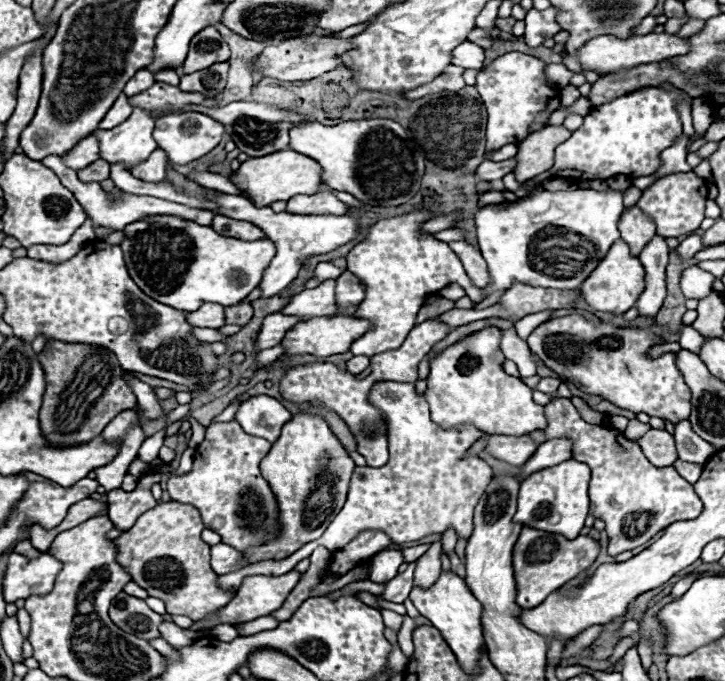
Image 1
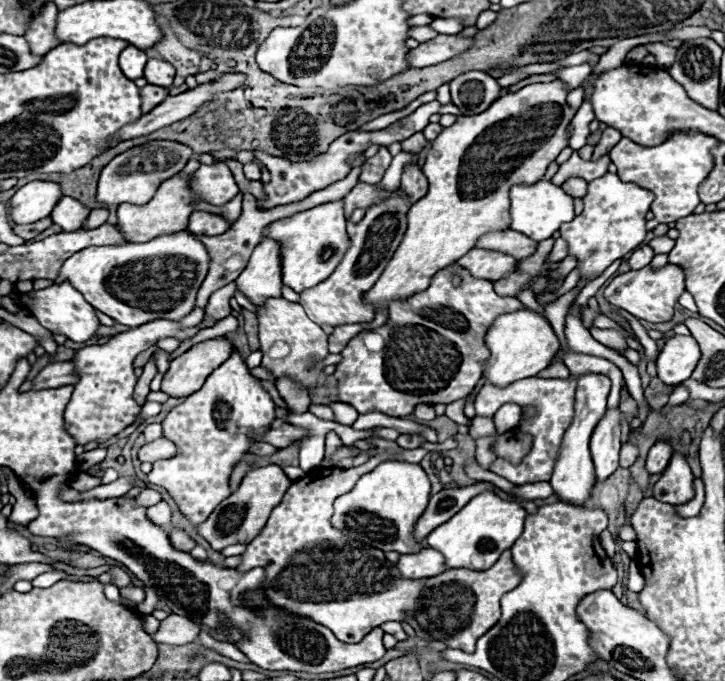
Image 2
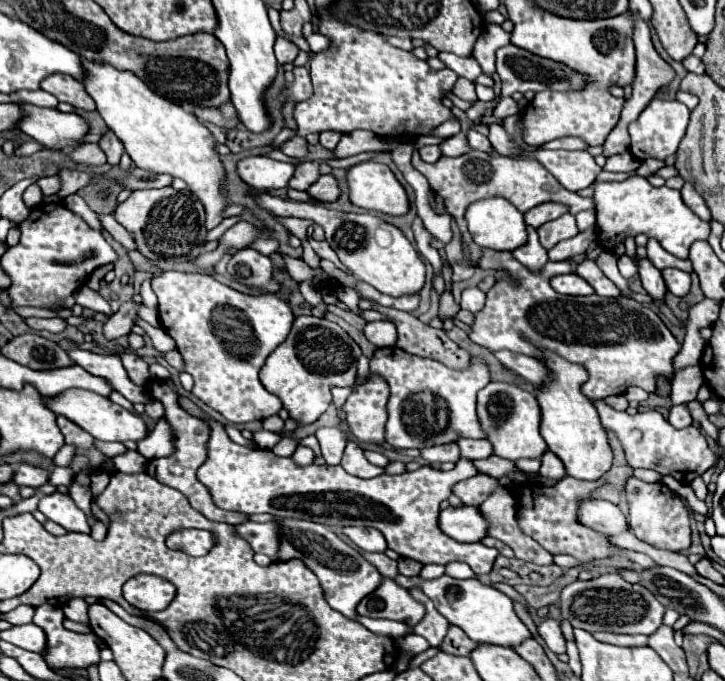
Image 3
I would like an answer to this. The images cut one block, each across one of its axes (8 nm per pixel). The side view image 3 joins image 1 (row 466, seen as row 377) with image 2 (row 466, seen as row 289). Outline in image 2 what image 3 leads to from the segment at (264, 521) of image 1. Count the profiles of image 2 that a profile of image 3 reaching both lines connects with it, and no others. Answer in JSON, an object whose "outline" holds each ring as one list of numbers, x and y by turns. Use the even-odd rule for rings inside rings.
{"outline":[[234,350,230,360,212,370,204,386,198,390,198,398,186,398,166,416,162,422,162,434,178,446,180,454,170,460,154,462,152,472,146,478,152,484,164,486,192,524,202,524,214,508,232,494,228,488,230,470,242,460,248,446,256,442,248,438,246,432,264,432,274,418,272,396,260,380,250,374,240,352]]}

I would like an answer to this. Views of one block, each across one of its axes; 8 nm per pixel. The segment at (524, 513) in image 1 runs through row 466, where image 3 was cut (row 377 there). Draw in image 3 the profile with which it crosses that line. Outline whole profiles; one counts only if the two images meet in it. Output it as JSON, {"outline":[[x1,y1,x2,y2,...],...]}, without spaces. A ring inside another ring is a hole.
{"outline":[[542,352,542,364,550,370,552,380,536,388,536,400,540,404,540,434,548,448,562,460,566,476,578,480,598,480,612,466,612,448,606,438,606,430,600,424,594,404,582,394,582,384,588,380,588,372,580,364,566,362,558,354]]}

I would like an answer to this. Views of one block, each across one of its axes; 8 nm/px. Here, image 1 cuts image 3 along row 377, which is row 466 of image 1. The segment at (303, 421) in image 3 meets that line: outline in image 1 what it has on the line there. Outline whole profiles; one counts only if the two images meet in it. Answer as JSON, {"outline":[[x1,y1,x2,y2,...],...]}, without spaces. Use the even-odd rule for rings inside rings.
{"outline":[[300,410,300,412,296,412,282,426,280,438,272,444,270,452,260,462,260,470,262,470,264,478,270,482,270,488,272,488,276,500,278,500,280,524,282,524,280,536,268,540,260,548,244,552,244,558,250,560,250,562,282,560,282,558,294,554,306,542,312,542,312,540,320,538,322,532,326,530,328,522,332,522,332,518,340,512,340,506,344,506,344,498,348,494,350,476,352,476,354,468,356,468,354,460,348,456,348,450,342,446,342,442,334,436,334,432,330,430,330,426,328,426,328,422,326,422,326,418,322,414,314,414,312,410]]}

